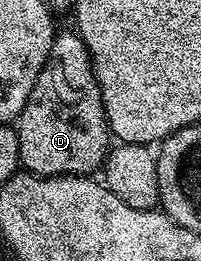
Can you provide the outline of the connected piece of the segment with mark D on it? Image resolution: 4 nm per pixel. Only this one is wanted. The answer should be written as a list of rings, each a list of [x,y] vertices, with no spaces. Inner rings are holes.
[[[59,30],[55,34],[46,64],[40,69],[40,77],[24,109],[18,114],[16,130],[19,139],[18,161],[29,174],[90,177],[95,174],[97,167],[99,170],[105,164],[108,148],[112,143],[110,124],[106,122],[106,110],[102,104],[100,85],[94,76],[90,54],[84,41],[73,30]]]

